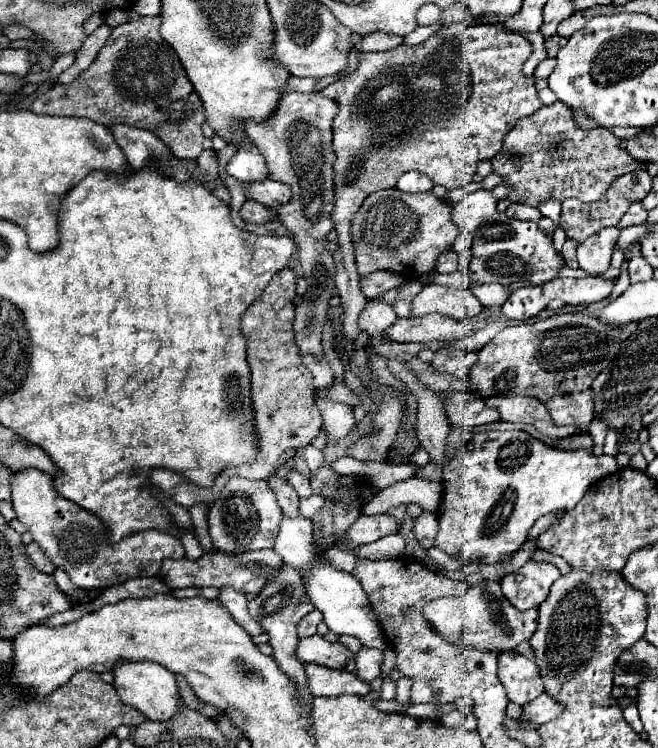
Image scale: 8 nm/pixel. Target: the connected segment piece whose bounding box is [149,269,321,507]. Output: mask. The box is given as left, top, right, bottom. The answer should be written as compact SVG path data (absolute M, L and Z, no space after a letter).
M291 269L279 271L263 295L247 307L241 319L241 333L247 339L247 361L251 367L251 401L253 401L253 427L255 427L255 439L257 439L257 457L251 463L229 467L223 473L217 475L215 483L211 487L199 487L185 479L183 475L155 467L149 475L151 483L169 493L175 503L183 507L191 507L195 503L213 503L219 497L219 491L227 483L231 475L249 477L249 479L267 479L279 465L281 455L289 447L301 447L309 445L311 439L321 429L321 413L313 403L313 375L307 371L307 367L301 363L299 349L293 343L291 323L293 323L293 297L295 297L295 285L297 277Z

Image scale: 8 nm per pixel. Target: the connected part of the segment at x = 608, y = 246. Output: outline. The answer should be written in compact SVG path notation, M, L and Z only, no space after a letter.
M603 227L603 231L589 235L583 243L577 245L579 267L589 275L605 273L609 269L617 237L619 237L619 227Z

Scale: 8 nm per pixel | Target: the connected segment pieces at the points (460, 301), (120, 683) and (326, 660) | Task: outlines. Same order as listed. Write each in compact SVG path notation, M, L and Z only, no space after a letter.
M425 285L411 301L411 313L415 317L427 313L441 313L453 319L469 321L483 311L483 305L469 289L455 289L445 285Z
M119 659L117 665L113 667L113 687L125 705L139 709L147 719L167 721L177 713L179 689L175 683L175 675L159 663Z
M311 635L311 637L299 639L295 655L305 665L315 663L315 665L323 665L327 669L345 669L345 665L351 661L349 647L345 647L339 641L331 643L321 635Z

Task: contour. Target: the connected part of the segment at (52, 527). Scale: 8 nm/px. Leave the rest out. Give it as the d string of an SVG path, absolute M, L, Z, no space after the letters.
M25 469L13 475L11 501L17 519L29 529L33 541L43 549L47 559L55 567L61 567L81 589L107 589L133 577L155 577L163 559L185 557L181 541L175 535L157 529L137 531L123 537L119 543L111 543L103 521L95 513L57 495L53 479L39 469Z

